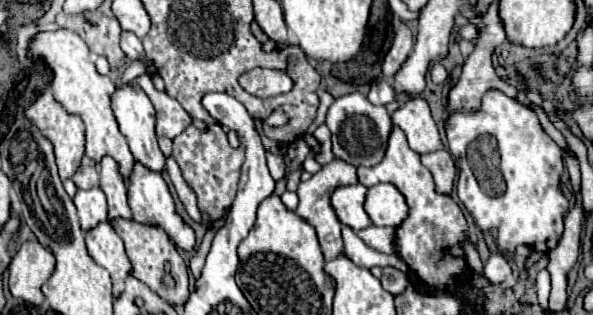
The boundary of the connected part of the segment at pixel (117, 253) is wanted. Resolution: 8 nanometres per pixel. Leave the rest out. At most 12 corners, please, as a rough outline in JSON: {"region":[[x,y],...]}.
{"region":[[104,221],[86,233],[86,247],[108,269],[114,297],[132,269],[122,239]]}

